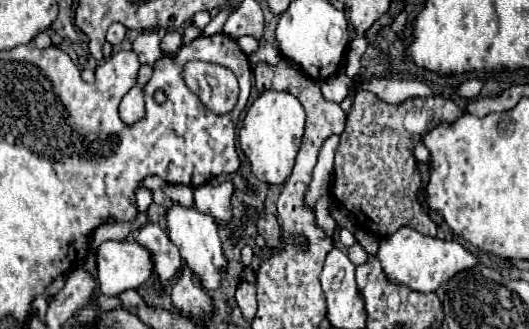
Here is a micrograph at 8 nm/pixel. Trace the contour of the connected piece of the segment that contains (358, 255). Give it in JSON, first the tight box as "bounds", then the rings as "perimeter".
{"bounds":[349,244,367,266],"perimeter":[[[353,244],[353,246],[349,248],[349,260],[351,260],[355,266],[365,264],[365,260],[367,260],[367,252],[363,250],[361,244]]]}

